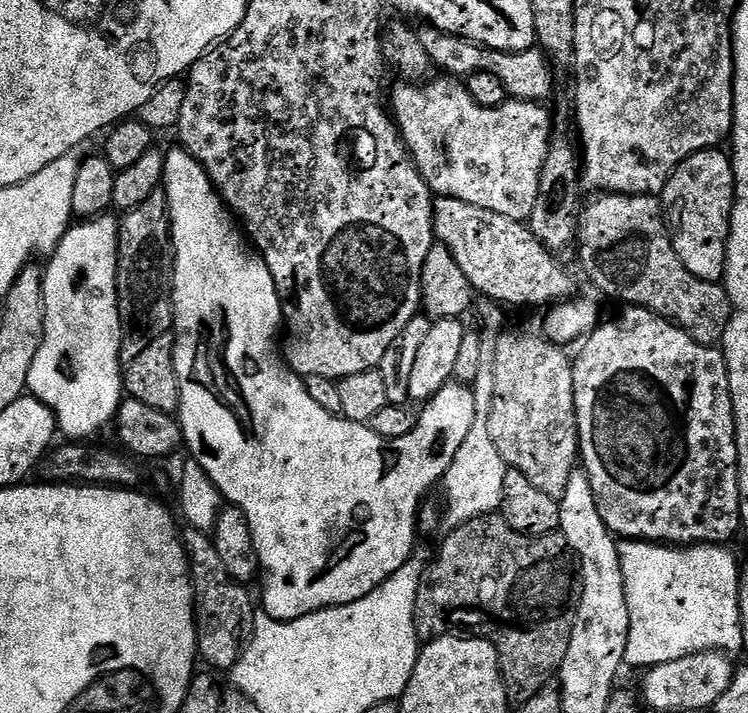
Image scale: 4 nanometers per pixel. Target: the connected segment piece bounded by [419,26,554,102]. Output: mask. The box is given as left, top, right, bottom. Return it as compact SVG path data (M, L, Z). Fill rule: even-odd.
M431 26L419 29L422 46L426 46L426 54L430 54L433 65L440 68L441 73L452 78L467 78L475 72L494 74L502 86L506 86L509 97L514 100L530 100L544 102L552 92L553 65L547 55L539 47L533 46L526 52L495 52L493 48L484 48L473 40L464 40L460 36L451 36Z

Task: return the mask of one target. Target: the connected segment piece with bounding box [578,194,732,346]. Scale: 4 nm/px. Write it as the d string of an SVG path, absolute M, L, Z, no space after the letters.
M600 194L595 197L596 200L592 205L583 209L580 217L580 230L578 233L578 245L580 244L580 264L584 267L586 275L592 279L592 284L600 292L605 292L608 296L613 296L616 300L621 300L621 305L635 306L645 308L654 314L658 314L662 318L671 320L672 323L679 326L683 332L689 332L694 339L700 344L716 346L724 339L724 331L728 329L728 323L732 317L732 303L728 297L728 291L724 289L723 283L711 284L702 278L694 278L694 274L690 274L690 270L686 270L686 266L682 266L682 258L678 258L678 254L672 245L672 234L666 223L666 213L662 207L661 201L654 196L617 196L615 194Z

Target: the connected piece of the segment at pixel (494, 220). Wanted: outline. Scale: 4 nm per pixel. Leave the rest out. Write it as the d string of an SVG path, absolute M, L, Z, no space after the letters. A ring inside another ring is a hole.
M437 197L433 201L433 235L454 254L463 274L470 279L473 289L502 306L542 306L563 303L572 295L571 278L556 264L557 260L547 248L533 237L531 229L523 221L508 219L494 211L482 210L461 199Z

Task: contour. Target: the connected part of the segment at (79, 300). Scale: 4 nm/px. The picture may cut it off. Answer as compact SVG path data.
M112 214L97 216L95 220L76 222L69 227L62 242L51 253L44 277L44 337L30 366L27 391L49 408L56 416L56 426L72 442L88 442L111 425L116 411L125 399L124 373L120 363L120 347L124 327L120 321L120 307L116 297L116 267L120 226Z

